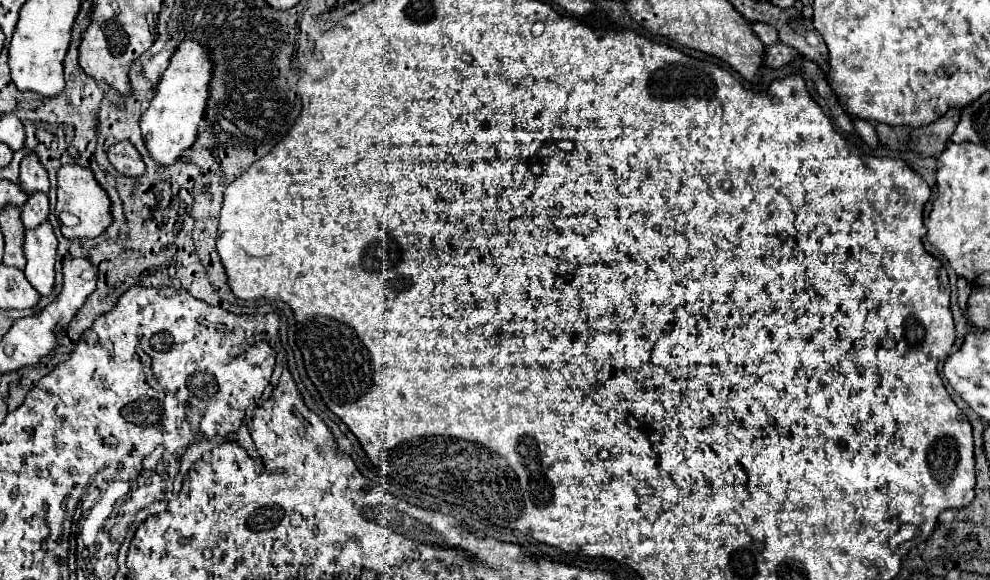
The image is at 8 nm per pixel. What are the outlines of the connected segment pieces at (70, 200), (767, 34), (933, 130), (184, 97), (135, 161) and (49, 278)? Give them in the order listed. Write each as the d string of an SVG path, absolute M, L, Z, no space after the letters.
M65 165L57 173L57 207L55 207L55 211L57 211L57 215L61 213L58 217L61 233L71 241L99 237L113 223L111 199L109 199L107 191L95 181L95 177L89 169L79 167L79 165Z
M751 23L751 29L753 29L753 33L761 39L763 45L773 45L773 43L779 41L775 27L769 27L769 25L765 25L765 23Z
M951 107L943 117L925 127L891 127L875 123L879 141L895 151L917 151L925 157L939 155L959 123L959 109Z
M185 39L175 49L169 67L161 75L155 97L151 99L147 111L141 115L141 133L151 157L157 163L173 165L179 157L183 157L183 151L195 143L199 121L205 117L213 71L215 61L211 59L211 49L199 41Z
M117 143L109 149L111 165L127 177L141 177L145 173L145 163L139 151L131 143Z
M49 223L37 227L37 231L25 231L23 253L27 257L25 277L47 297L55 287L55 255L57 255L57 237Z

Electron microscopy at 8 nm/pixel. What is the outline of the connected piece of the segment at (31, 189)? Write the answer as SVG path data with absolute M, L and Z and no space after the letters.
M27 155L21 161L21 183L19 185L27 195L47 193L49 191L47 171L41 167L41 163L35 155Z

